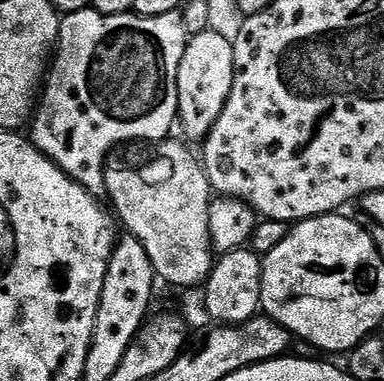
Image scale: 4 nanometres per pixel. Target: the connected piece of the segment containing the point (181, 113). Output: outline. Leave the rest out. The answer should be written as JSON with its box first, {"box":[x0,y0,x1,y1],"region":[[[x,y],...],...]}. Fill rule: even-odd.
{"box":[177,28,233,140],"region":[[[210,28],[202,34],[192,35],[189,43],[185,46],[183,60],[179,64],[179,76],[177,77],[177,117],[179,119],[179,130],[186,134],[184,137],[204,140],[211,132],[215,120],[225,107],[227,96],[231,92],[233,83],[233,43],[228,37],[216,34],[216,29]]]}

